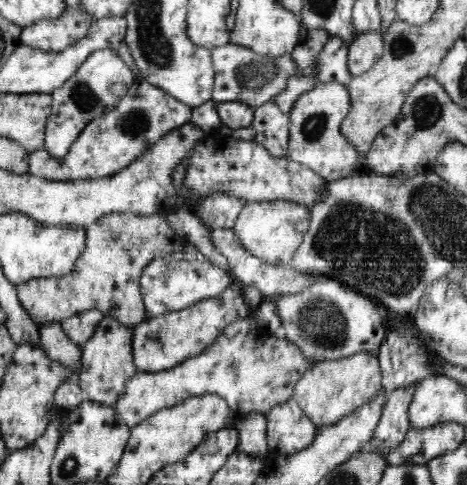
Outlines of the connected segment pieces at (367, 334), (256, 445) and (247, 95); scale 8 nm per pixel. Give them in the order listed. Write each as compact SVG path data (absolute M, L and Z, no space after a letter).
M312 275L312 284L305 292L283 294L274 302L282 320L282 335L300 348L305 358L318 363L341 360L363 351L377 356L387 336L385 311L378 304L326 276Z
M249 413L240 417L236 423L240 440L235 451L243 452L252 458L270 457L272 453L267 446L266 422L264 413Z
M231 42L214 48L211 51L211 59L215 72L212 101L216 103L240 102L252 109L266 104L274 96L284 92L287 80L299 73L299 68L297 68L290 52L284 56L278 56L278 58L260 56L249 48L236 46Z

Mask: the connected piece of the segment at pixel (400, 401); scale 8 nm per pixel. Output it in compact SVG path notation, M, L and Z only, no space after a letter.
M417 382L404 388L396 388L388 394L380 422L372 434L372 440L364 448L366 451L378 453L382 457L404 442L411 430L408 407L416 385Z

